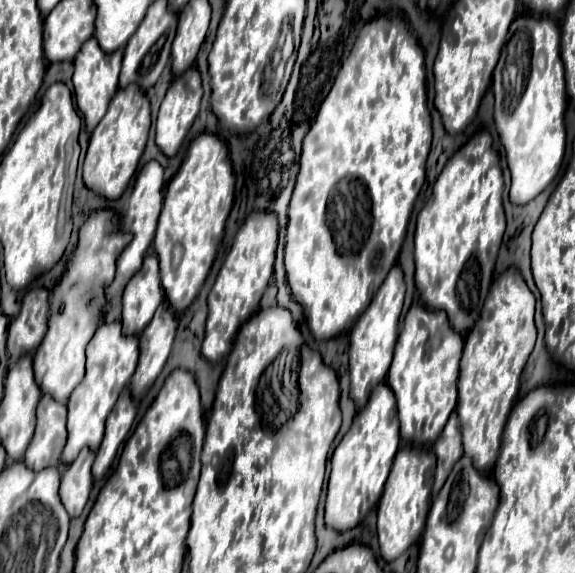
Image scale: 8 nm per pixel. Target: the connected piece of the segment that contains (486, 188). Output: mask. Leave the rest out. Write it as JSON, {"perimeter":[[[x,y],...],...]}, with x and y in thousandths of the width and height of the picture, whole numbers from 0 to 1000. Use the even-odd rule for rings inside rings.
{"perimeter":[[[833,230],[798,258],[753,321],[753,339],[722,394],[722,496],[732,524],[753,541],[774,541],[784,569],[809,583],[833,555],[857,489],[861,450],[878,405],[871,356],[875,304],[854,258],[850,230]]]}

